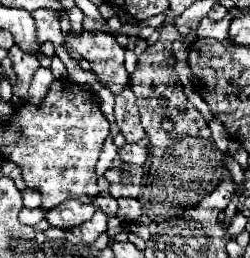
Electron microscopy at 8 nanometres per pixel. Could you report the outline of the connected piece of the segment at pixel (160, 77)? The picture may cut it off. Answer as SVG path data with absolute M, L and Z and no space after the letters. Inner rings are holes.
M162 33L158 43L170 45L150 45L148 51L138 57L138 67L130 77L130 85L142 117L142 127L150 139L150 173L146 185L142 187L142 199L198 205L202 197L212 193L212 189L222 181L224 163L222 151L216 147L206 119L188 101L184 87L174 71L172 43L178 39L176 35L178 33ZM164 115L172 117L174 121L174 131L170 133L160 127Z

